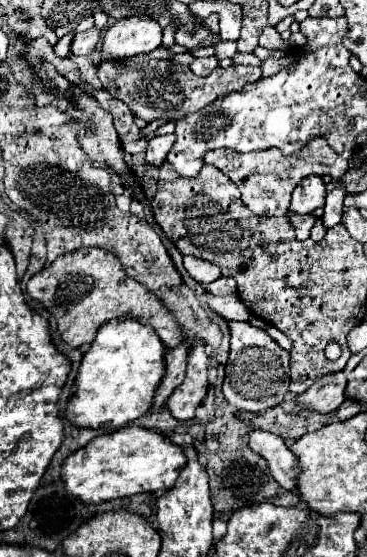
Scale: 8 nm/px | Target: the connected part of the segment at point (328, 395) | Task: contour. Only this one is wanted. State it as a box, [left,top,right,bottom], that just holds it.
[297,377,347,413]

